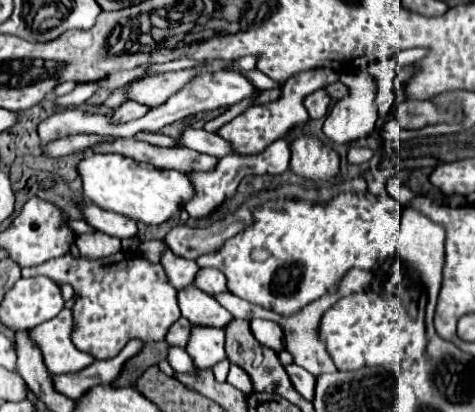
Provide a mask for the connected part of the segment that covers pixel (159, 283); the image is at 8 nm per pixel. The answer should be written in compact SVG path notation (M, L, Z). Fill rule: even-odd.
M120 250L112 256L88 260L66 252L66 256L48 260L40 266L22 268L22 276L46 276L56 284L72 284L76 290L76 302L72 306L72 340L76 348L92 354L96 360L114 358L134 338L142 342L164 340L168 328L180 318L178 292L170 280L166 280L162 264L152 264L140 254Z

